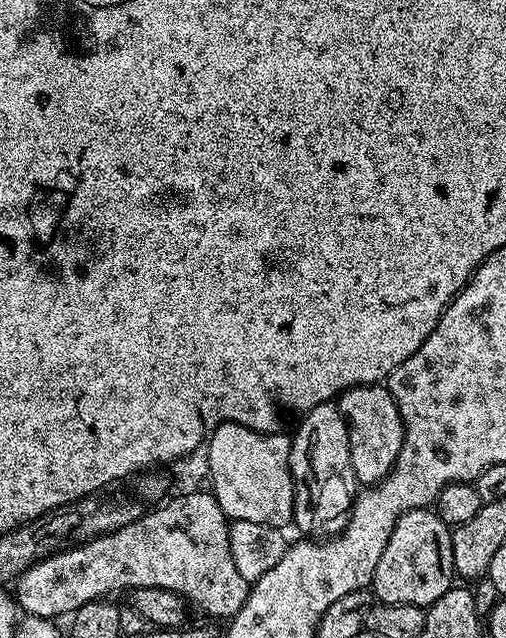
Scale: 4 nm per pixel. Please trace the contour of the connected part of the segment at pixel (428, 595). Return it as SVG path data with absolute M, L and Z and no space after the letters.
M422 507L402 515L393 525L393 533L389 533L385 553L381 553L371 578L374 598L389 605L417 605L424 609L434 605L457 579L451 533L452 528L437 517L434 509Z

